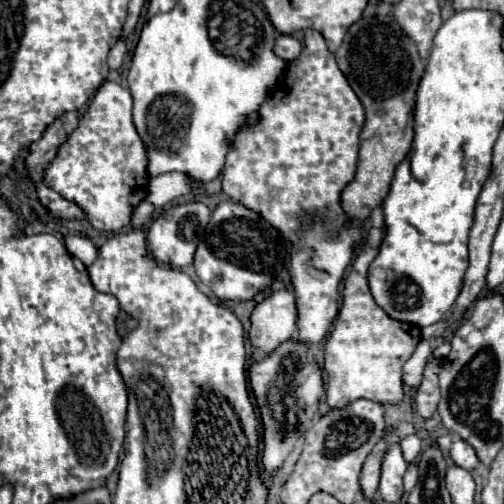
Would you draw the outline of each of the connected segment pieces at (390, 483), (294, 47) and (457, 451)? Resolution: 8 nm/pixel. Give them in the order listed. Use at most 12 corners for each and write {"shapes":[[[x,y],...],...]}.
{"shapes":[[[398,443],[382,461],[380,495],[386,503],[400,503],[402,477],[408,463]],[[278,35],[274,51],[284,61],[302,53],[302,43],[292,35]],[[464,439],[452,443],[450,457],[468,471],[480,465],[474,447]]]}

